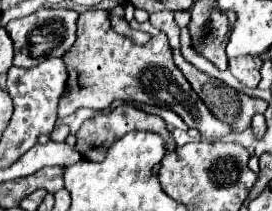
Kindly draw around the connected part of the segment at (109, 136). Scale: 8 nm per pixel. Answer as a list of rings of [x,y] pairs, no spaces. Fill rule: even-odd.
[[[121,105],[121,107],[117,107],[117,109],[113,109],[113,111],[105,113],[105,115],[97,115],[97,117],[93,117],[93,119],[85,121],[83,127],[77,131],[77,145],[75,145],[75,149],[77,149],[77,151],[81,153],[81,157],[87,159],[87,161],[101,161],[115,139],[121,139],[121,137],[127,135],[129,131],[143,131],[143,129],[153,131],[153,133],[157,133],[157,135],[163,135],[163,139],[165,139],[165,143],[167,143],[167,153],[173,153],[173,151],[177,149],[175,139],[173,139],[171,131],[167,129],[167,123],[165,123],[159,115],[149,115],[149,113],[145,113],[145,111],[141,111],[141,109],[135,109],[135,107],[131,107],[131,105]]]

